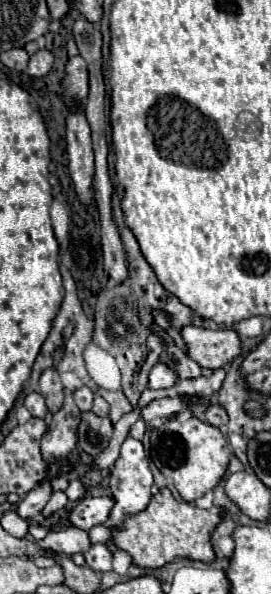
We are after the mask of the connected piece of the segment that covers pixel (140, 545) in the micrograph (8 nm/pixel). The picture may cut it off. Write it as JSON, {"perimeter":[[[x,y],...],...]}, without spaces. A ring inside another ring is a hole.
{"perimeter":[[[161,488],[157,494],[153,494],[149,506],[143,512],[125,516],[125,520],[111,528],[111,532],[115,546],[127,552],[133,558],[133,564],[143,568],[159,568],[173,562],[175,558],[213,562],[215,554],[209,542],[209,534],[221,522],[221,518],[221,508],[213,506],[209,510],[201,510],[191,502],[177,502],[169,488]]]}

